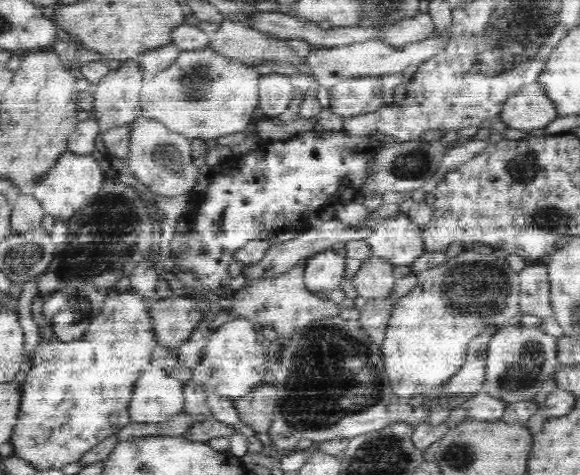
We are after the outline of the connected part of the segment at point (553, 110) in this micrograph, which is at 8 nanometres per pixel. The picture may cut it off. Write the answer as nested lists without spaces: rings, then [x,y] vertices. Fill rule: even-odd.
[[[539,82],[524,84],[505,101],[500,118],[509,128],[530,131],[545,128],[559,117],[555,102]]]

